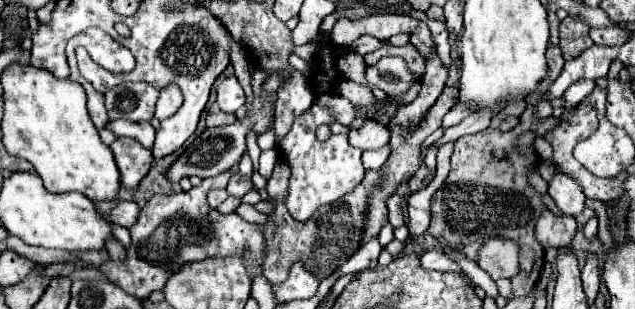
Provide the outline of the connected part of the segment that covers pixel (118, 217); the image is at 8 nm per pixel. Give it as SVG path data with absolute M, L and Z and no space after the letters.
M117 201L115 207L111 209L111 215L109 215L109 221L115 223L115 225L123 225L123 227L131 227L135 221L137 221L137 215L139 215L139 207L137 203L133 201Z

